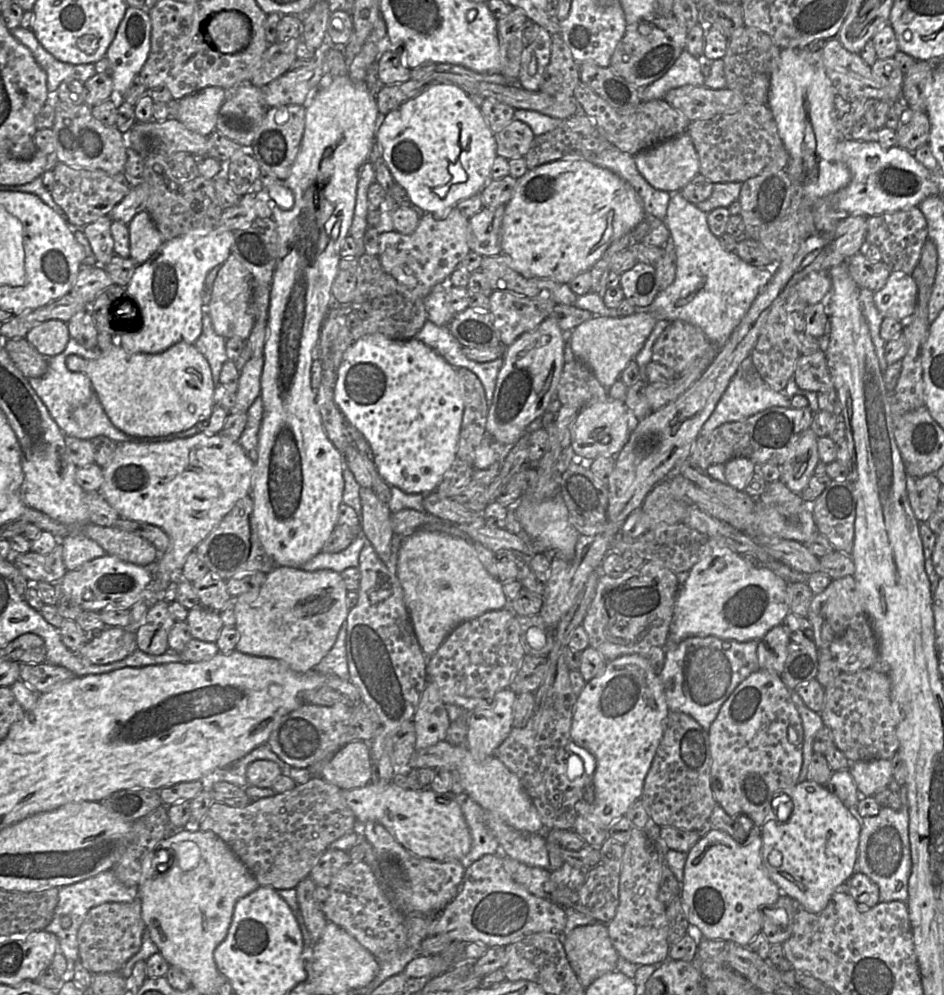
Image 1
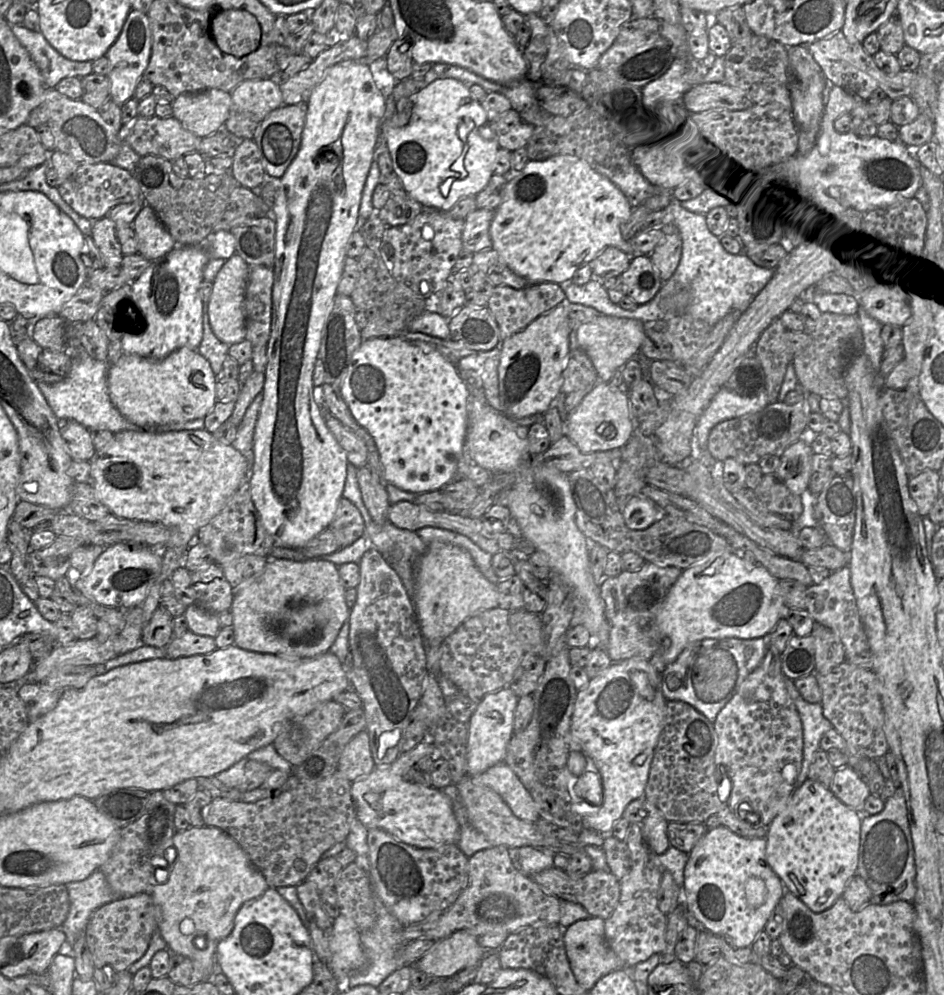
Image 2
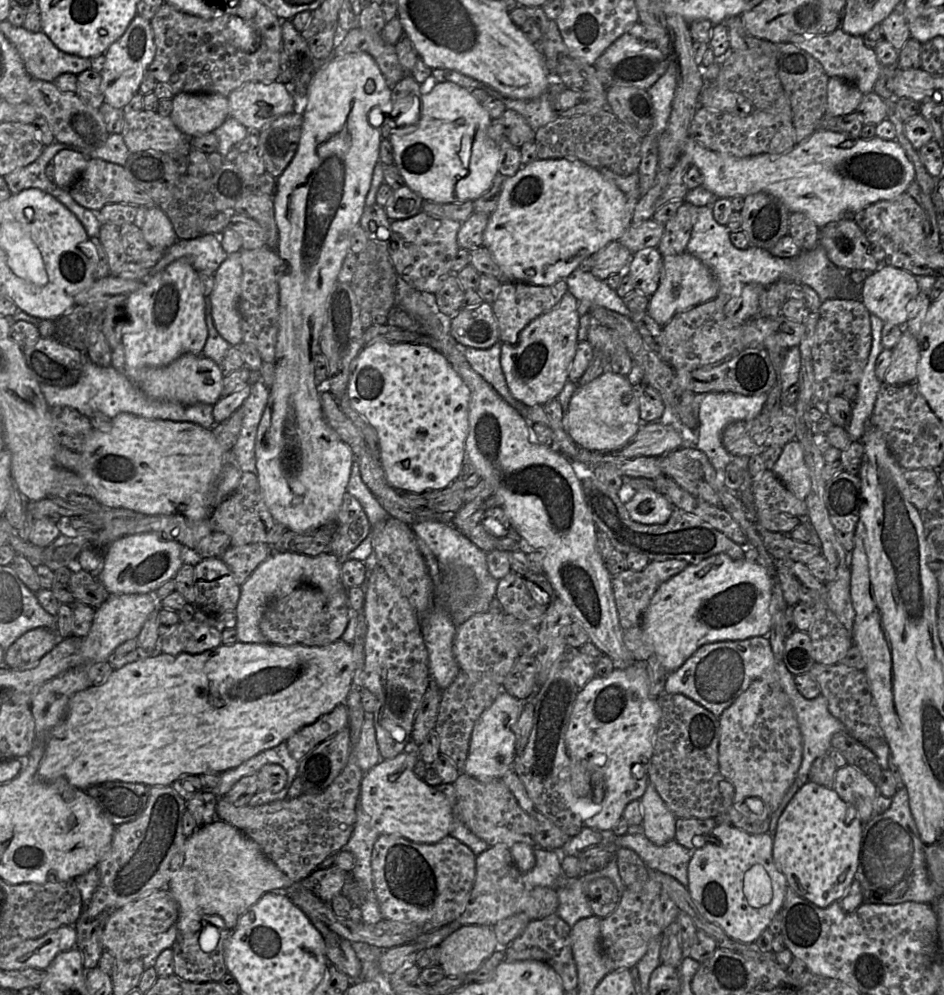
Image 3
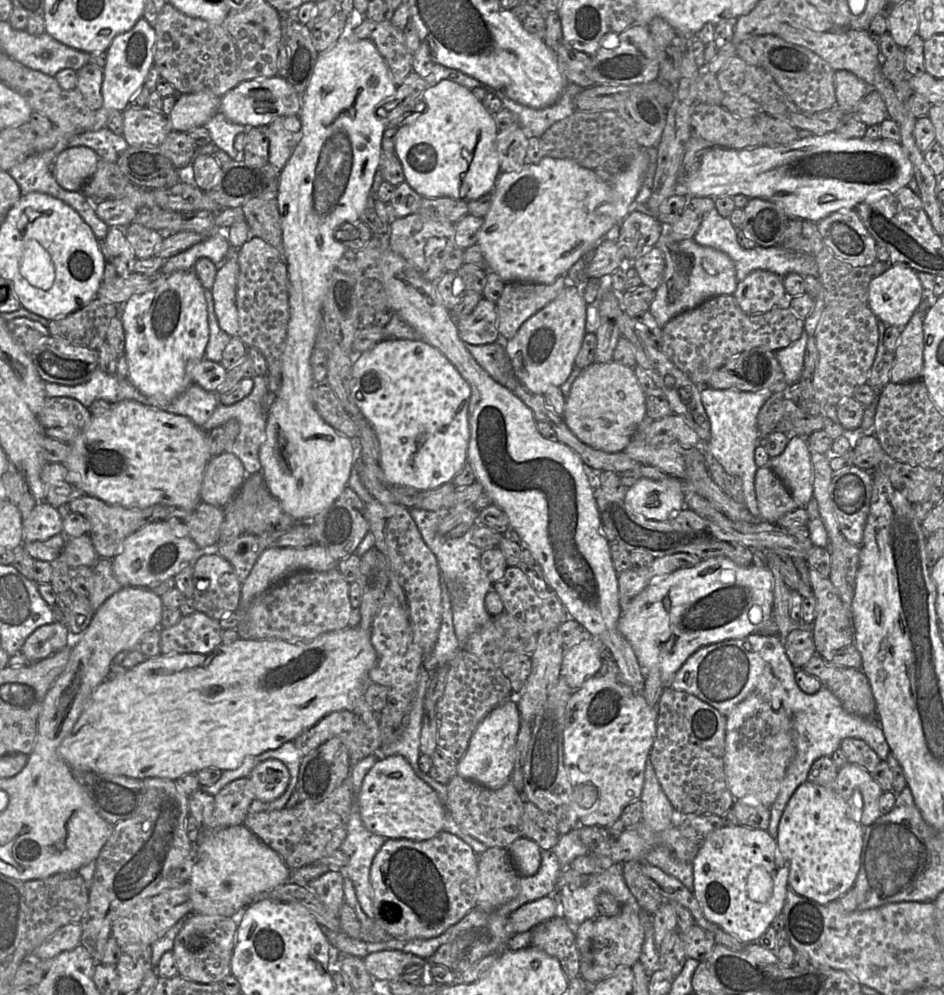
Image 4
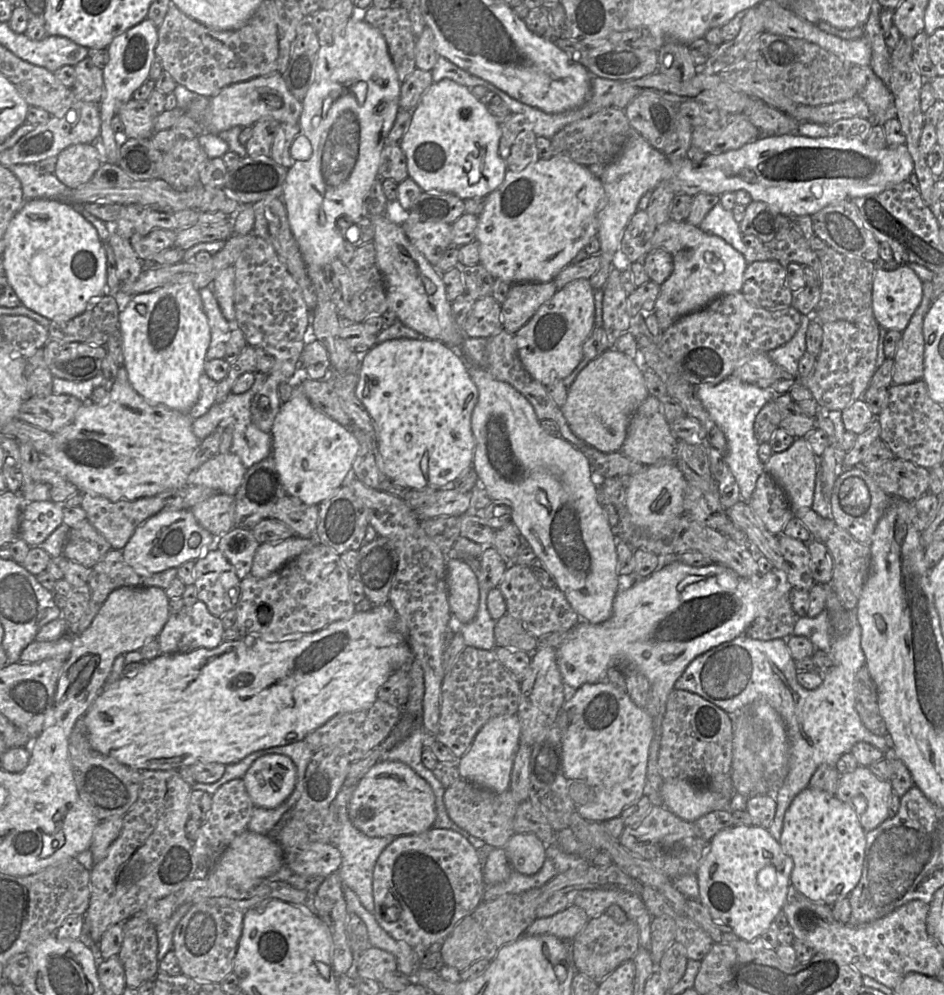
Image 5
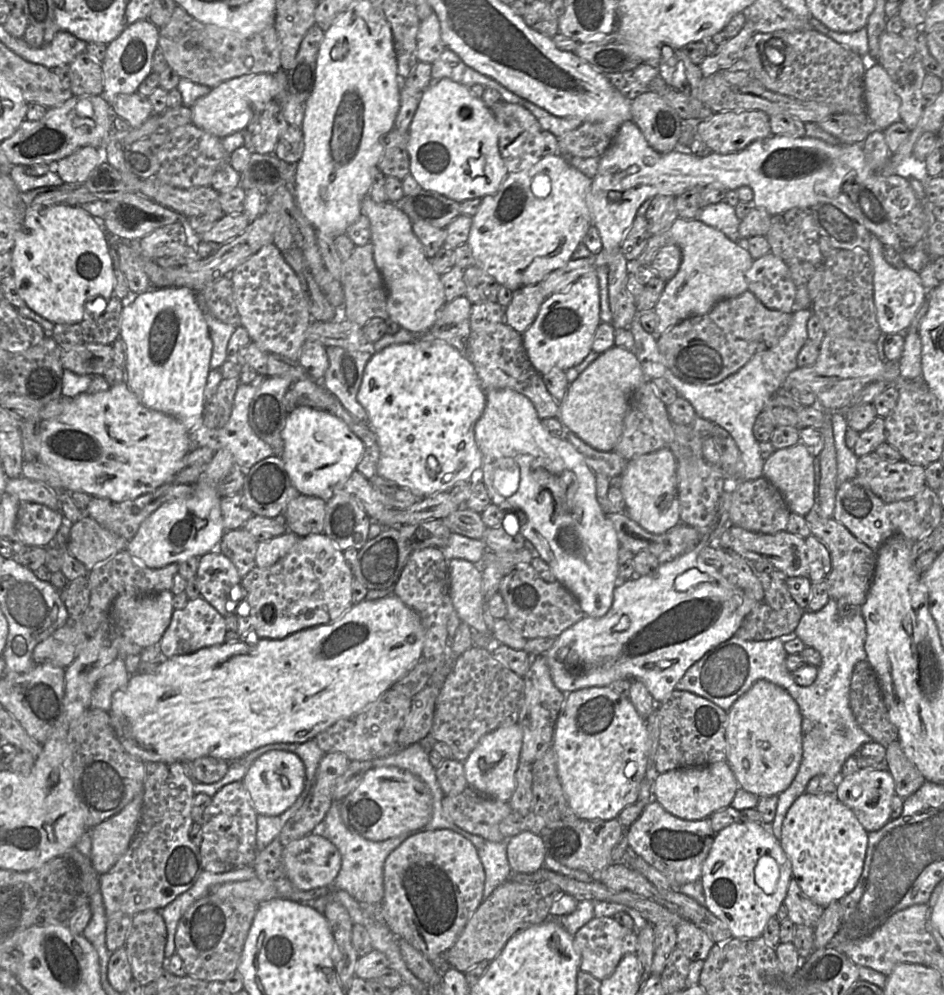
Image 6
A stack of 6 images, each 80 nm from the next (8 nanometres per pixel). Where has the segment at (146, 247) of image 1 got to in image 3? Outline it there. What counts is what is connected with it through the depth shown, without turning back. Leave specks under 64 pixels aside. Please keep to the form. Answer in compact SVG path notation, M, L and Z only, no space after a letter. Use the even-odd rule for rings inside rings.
M157 206L144 209L145 217L140 229L145 240L150 247L167 250L178 240L171 221Z

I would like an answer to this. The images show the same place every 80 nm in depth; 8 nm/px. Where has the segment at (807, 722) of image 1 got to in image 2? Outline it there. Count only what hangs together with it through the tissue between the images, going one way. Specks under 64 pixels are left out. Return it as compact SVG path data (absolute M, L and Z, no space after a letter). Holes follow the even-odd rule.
M785 678L785 686L799 714L803 728L803 759L796 781L796 788L798 788L808 779L809 767L816 751L820 750L819 744L822 736L833 727L824 717L821 703L814 704L805 701L797 691L794 681L790 679Z

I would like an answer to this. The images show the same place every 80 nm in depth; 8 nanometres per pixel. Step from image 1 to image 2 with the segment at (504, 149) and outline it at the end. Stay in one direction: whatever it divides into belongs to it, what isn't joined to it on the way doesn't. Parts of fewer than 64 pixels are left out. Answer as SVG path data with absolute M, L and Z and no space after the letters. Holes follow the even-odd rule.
M514 109L499 115L498 117L490 117L490 120L481 129L481 135L486 138L495 138L500 148L507 149L511 152L526 147L530 138L534 133L534 126L526 122Z

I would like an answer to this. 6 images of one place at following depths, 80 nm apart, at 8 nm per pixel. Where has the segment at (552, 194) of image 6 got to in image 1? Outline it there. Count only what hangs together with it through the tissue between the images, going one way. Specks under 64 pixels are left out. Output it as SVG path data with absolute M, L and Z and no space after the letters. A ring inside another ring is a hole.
M568 157L540 165L517 179L514 193L505 205L501 229L501 248L506 255L505 262L514 270L527 278L552 280L559 283L569 283L578 274L588 271L601 258L604 251L616 239L626 234L646 218L646 213L640 198L634 188L609 169L600 167L585 160L583 157Z

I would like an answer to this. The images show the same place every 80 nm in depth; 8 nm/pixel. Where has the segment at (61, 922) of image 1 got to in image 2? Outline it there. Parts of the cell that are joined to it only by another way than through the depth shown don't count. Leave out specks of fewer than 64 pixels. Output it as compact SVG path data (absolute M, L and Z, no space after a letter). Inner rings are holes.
M100 870L94 871L85 880L65 885L69 894L70 908L61 929L66 935L66 942L73 946L97 909L122 898L112 891Z

